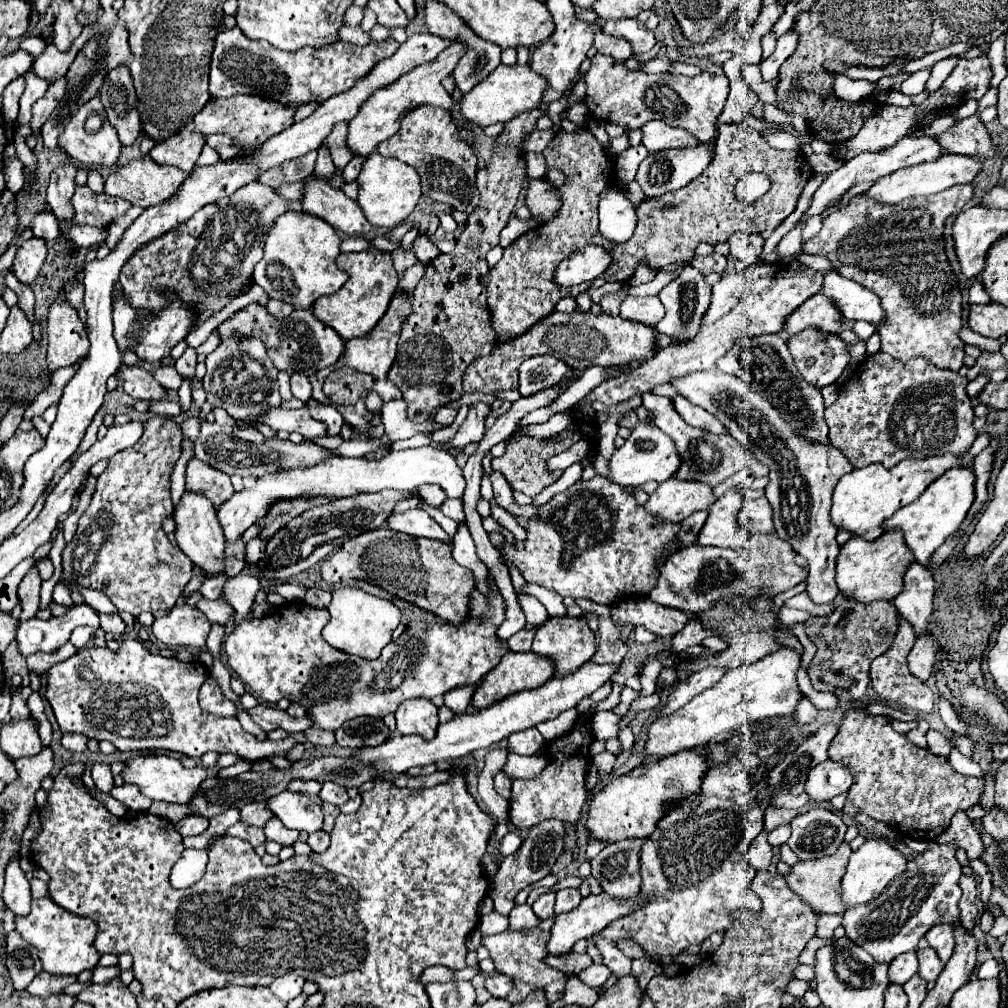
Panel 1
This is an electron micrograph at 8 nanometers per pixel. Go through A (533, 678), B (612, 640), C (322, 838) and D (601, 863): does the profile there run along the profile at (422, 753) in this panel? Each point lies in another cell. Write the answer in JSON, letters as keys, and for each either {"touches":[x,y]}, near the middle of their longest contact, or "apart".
{"A":{"touches":[515,692]},"B":{"touches":[603,663]},"C":"apart","D":"apart"}

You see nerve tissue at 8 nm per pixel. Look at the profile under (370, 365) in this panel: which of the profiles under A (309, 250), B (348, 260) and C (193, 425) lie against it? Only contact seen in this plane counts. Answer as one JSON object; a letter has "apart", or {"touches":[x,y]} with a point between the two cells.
{"A":"apart","B":{"touches":[377,322]},"C":"apart"}

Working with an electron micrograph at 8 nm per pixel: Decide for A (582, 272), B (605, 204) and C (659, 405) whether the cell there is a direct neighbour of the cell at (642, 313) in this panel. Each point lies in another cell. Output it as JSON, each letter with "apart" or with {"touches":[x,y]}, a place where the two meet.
{"A":"apart","B":"apart","C":"apart"}

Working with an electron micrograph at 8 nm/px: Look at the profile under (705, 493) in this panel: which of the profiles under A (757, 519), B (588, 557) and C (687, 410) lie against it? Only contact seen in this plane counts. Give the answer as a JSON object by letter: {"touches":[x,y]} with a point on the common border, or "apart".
{"A":"apart","B":{"touches":[656,517]},"C":"apart"}

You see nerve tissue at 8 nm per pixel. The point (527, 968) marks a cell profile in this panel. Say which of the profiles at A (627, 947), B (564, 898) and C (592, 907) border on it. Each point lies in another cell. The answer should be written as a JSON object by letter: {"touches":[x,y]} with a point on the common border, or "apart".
{"A":"apart","B":"apart","C":{"touches":[547,942]}}

